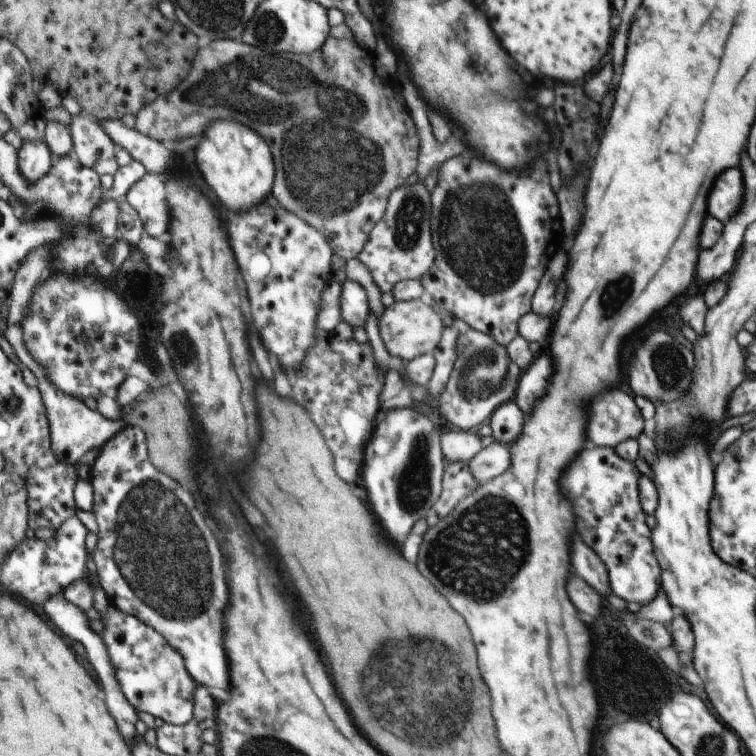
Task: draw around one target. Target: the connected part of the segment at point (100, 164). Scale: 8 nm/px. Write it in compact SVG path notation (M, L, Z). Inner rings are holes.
M80 114L72 116L68 127L74 139L72 155L79 164L93 168L97 173L114 176L118 172L116 146L98 121L89 120Z

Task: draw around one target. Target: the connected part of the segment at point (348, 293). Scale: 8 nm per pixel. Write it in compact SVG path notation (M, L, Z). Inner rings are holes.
M346 279L342 283L341 320L352 330L365 328L366 320L370 316L370 305L366 290L357 282Z

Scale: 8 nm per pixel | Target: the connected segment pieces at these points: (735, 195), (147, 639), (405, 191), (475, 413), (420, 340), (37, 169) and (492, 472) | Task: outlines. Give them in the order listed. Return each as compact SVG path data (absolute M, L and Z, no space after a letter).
M728 168L708 192L708 214L726 222L744 200L744 178L738 168Z
M111 605L104 616L101 616L101 620L104 622L101 635L106 641L124 696L136 709L140 709L140 712L148 712L154 717L162 718L165 723L180 726L190 723L197 682L187 671L183 655L168 644L163 634L156 632L135 616L112 608Z
M424 181L405 183L390 193L382 220L374 226L357 258L368 268L381 292L390 292L397 282L420 279L435 266L431 237L431 196Z
M460 324L459 330L456 362L442 394L436 398L436 408L452 426L460 428L461 431L476 431L498 407L508 400L514 400L522 372L509 359L505 347L491 336L474 330L468 324Z
M426 298L395 300L393 304L385 307L379 322L379 335L391 356L409 361L423 354L432 353L440 342L443 330L442 316L434 311Z
M23 140L22 148L18 151L19 168L28 180L42 180L50 172L52 156L45 142L40 140Z
M489 440L469 462L470 474L481 484L506 472L510 464L512 456L509 445Z

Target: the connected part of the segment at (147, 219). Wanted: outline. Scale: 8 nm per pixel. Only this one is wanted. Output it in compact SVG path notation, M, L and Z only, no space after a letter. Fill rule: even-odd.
M146 173L125 194L128 204L138 212L143 227L150 236L166 234L170 226L170 210L166 206L168 190L159 175Z

